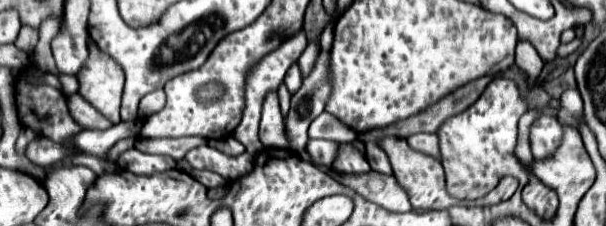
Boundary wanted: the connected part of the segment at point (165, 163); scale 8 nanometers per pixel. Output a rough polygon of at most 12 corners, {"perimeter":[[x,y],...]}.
{"perimeter":[[130,148],[118,164],[136,174],[152,174],[176,168],[168,156],[144,154]]}

